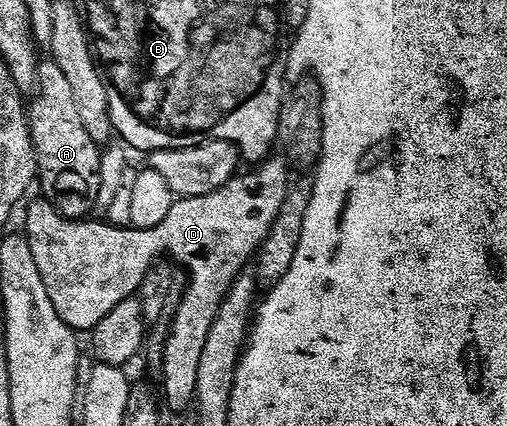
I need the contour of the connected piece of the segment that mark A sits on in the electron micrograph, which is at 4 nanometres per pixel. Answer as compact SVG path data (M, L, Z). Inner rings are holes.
M55 60L41 61L34 75L40 81L40 91L30 102L30 129L32 145L36 147L38 186L62 216L87 219L96 210L101 186L101 147L90 140L90 132L78 116L78 104L74 104L74 92L66 80L66 72L58 68Z

